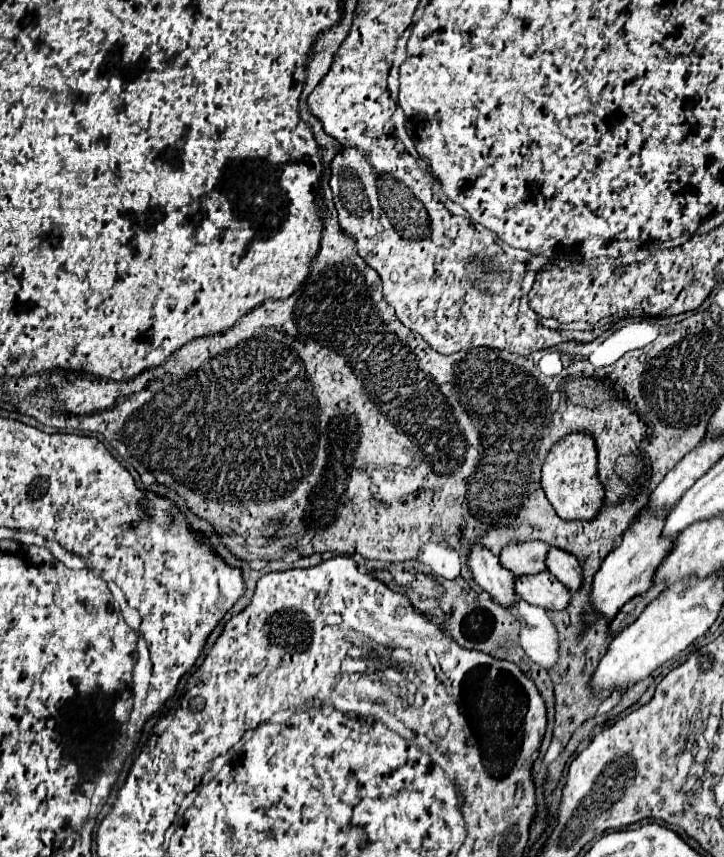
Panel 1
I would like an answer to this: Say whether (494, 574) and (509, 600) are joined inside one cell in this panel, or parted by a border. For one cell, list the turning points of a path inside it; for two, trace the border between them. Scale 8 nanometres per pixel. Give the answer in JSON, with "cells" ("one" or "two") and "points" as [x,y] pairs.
{"cells":"one","points":[[502,596]]}

